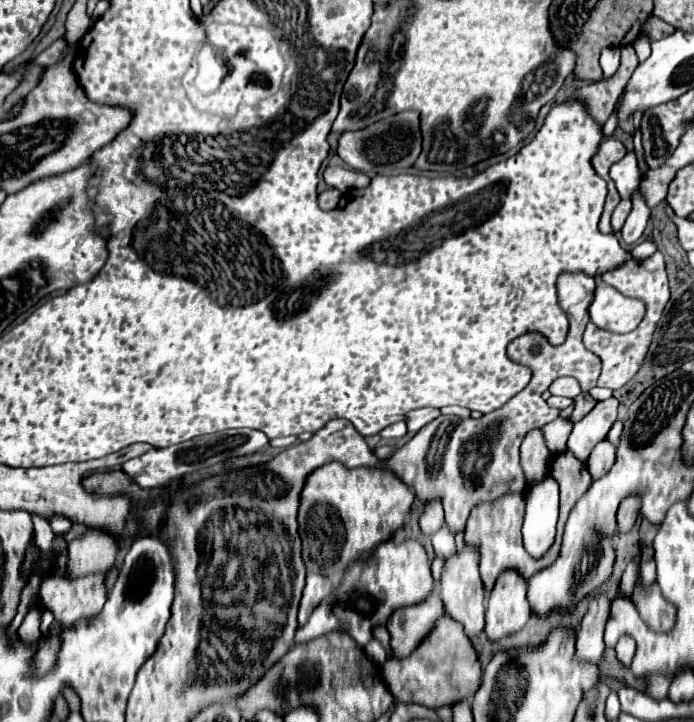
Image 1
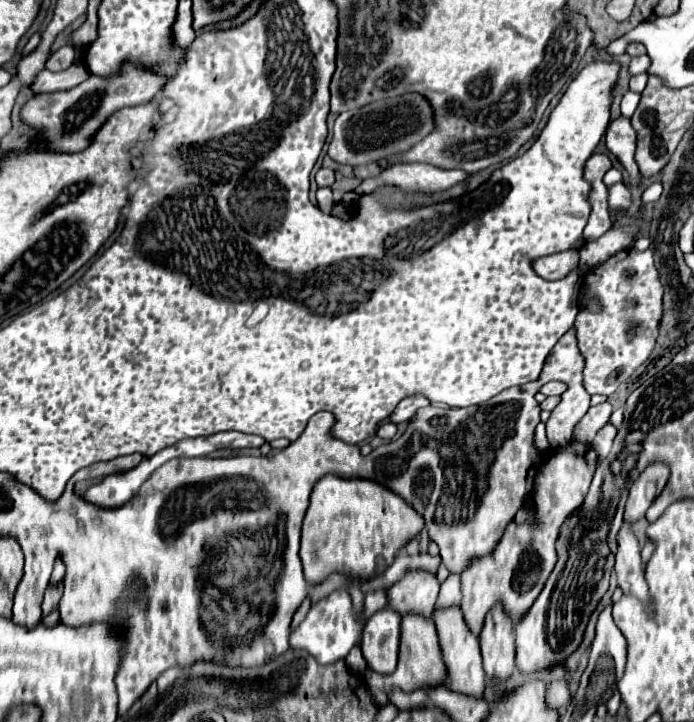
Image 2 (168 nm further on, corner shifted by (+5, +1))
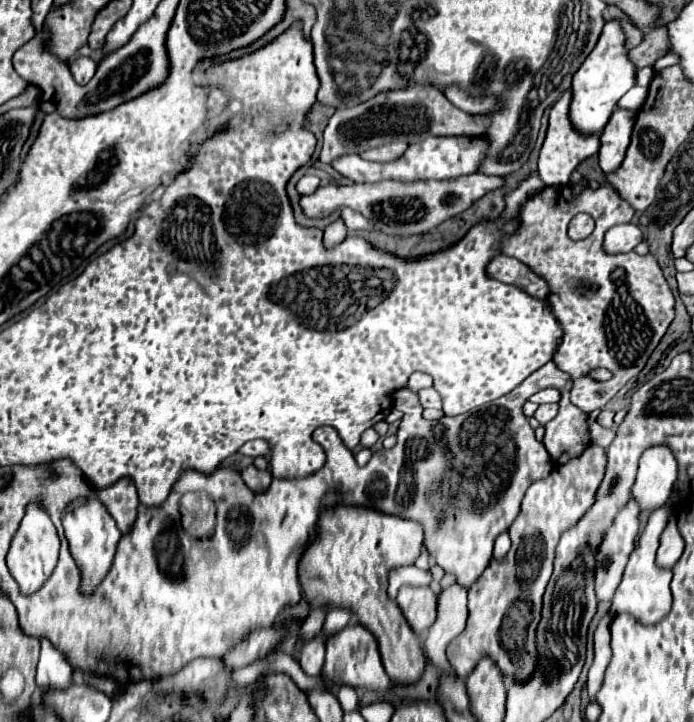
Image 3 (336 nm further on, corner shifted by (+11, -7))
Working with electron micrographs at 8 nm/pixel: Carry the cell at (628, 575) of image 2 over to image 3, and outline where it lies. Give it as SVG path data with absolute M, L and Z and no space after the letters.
M632 499L624 509L620 509L612 527L604 535L604 541L600 545L600 557L596 557L598 601L610 601L622 581L624 567L638 537L638 511L640 509Z

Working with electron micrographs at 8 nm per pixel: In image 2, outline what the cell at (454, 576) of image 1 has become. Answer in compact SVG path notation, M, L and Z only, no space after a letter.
M452 607L452 609L438 611L438 613L434 613L434 623L436 623L436 631L438 631L442 661L446 665L446 687L450 691L480 699L486 689L486 673L482 669L478 637L474 637L470 633L470 629L466 627L466 623L462 621L462 609Z

